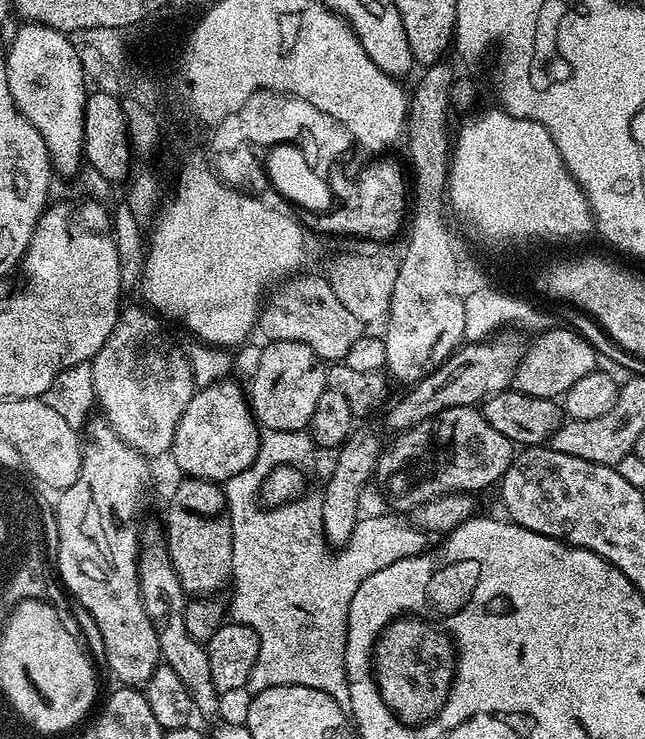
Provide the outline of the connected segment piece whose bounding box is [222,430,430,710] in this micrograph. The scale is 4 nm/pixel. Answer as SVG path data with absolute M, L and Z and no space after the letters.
M261 431L258 458L254 458L254 462L249 468L242 470L242 474L234 474L229 480L223 481L225 502L233 530L230 616L235 623L253 628L260 639L258 662L254 662L254 670L247 683L253 693L270 690L270 686L305 684L330 694L330 698L334 698L338 706L348 710L352 703L346 674L346 642L350 602L354 593L366 578L370 578L370 574L378 574L378 570L386 570L386 566L402 558L419 556L429 547L430 536L419 526L395 520L400 519L395 515L372 516L368 520L368 540L353 538L347 541L346 546L333 550L324 538L322 502L319 495L305 494L299 500L291 500L288 504L262 506L260 487L268 477L268 472L280 464L299 465L300 460L311 458L312 450L314 451L313 439L307 431Z

